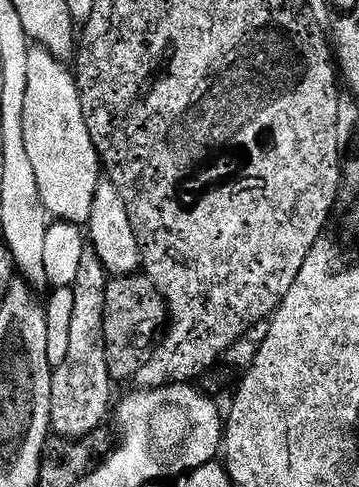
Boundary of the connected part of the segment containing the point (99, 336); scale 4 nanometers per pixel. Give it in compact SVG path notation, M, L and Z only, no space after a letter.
M90 248L84 249L81 258L81 268L77 268L77 280L73 287L73 320L69 320L69 356L65 356L65 360L61 365L54 367L51 376L51 429L56 435L72 440L86 438L88 434L95 433L104 425L103 421L108 421L109 415L113 410L113 400L111 402L111 385L113 379L109 372L109 364L107 363L107 345L105 344L105 292L107 291L107 284L109 275L107 269L103 266L103 261L97 256L97 252Z

